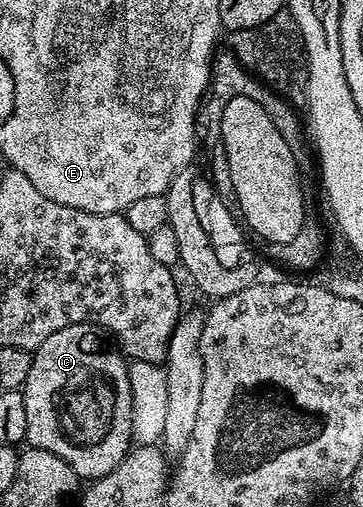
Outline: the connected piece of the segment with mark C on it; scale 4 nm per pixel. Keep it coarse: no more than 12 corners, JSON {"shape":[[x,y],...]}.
{"shape":[[98,325],[34,350],[26,444],[81,479],[133,445],[129,365]]}

